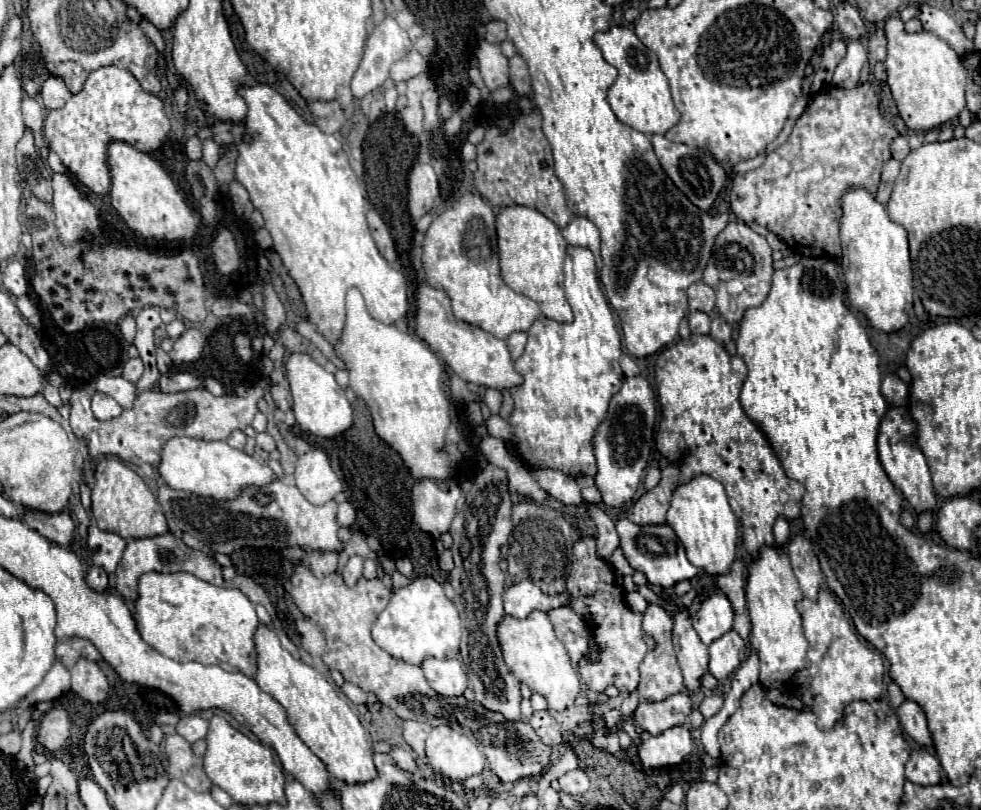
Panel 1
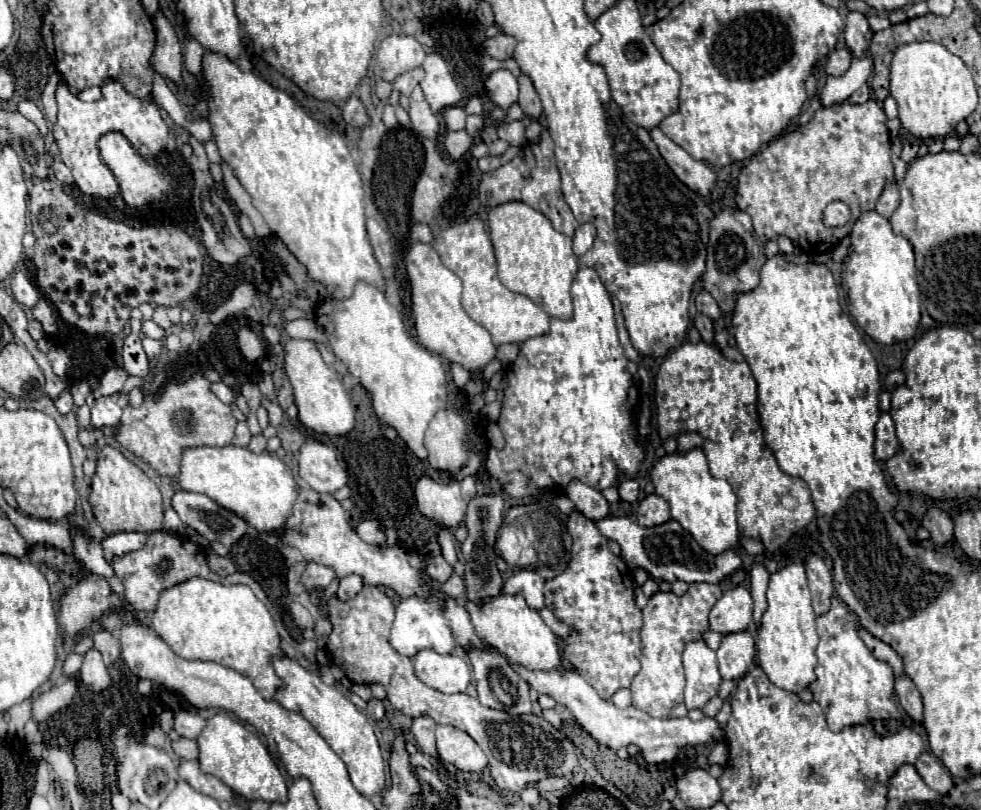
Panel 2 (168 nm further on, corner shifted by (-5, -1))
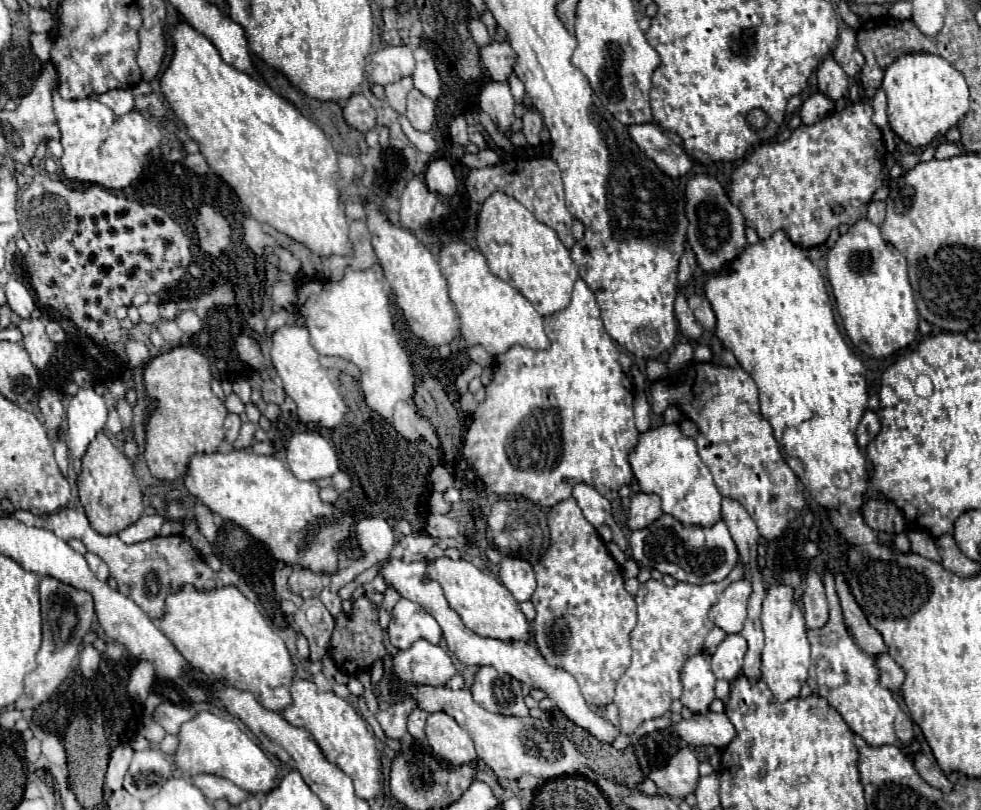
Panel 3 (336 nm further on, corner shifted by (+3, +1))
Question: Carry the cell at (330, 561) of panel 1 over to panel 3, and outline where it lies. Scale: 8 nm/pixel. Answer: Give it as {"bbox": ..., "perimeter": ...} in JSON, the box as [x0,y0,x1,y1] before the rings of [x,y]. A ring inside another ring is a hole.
{"bbox":[289,568,323,598],"perimeter":[[[293,568],[291,576],[289,576],[289,590],[293,594],[299,594],[301,598],[319,596],[323,590],[321,574],[311,572],[307,568]]]}

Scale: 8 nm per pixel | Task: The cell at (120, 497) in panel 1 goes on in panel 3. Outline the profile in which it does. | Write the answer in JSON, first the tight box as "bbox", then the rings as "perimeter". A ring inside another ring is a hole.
{"bbox":[77,432,145,534],"perimeter":[[[99,432],[99,438],[91,442],[83,456],[83,470],[77,478],[77,488],[85,514],[99,534],[119,534],[127,526],[135,524],[145,510],[141,484],[133,472],[131,460],[119,452],[103,432]]]}

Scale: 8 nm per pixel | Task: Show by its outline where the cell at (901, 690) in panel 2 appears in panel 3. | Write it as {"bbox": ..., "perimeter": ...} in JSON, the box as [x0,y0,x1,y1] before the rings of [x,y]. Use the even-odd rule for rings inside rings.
{"bbox":[877,654,905,694],"perimeter":[[[881,654],[877,658],[877,666],[881,670],[881,678],[879,682],[889,688],[889,690],[895,690],[897,694],[901,694],[901,686],[903,686],[903,680],[905,680],[905,672],[901,666],[895,664],[895,660],[889,656],[889,654]]]}

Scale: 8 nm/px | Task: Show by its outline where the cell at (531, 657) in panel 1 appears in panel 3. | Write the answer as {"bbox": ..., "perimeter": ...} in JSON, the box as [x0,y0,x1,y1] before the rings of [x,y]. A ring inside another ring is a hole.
{"bbox":[427,556,531,642],"perimeter":[[[443,556],[443,558],[437,558],[433,564],[429,564],[427,578],[437,580],[443,586],[449,606],[461,616],[463,624],[475,634],[483,638],[497,638],[503,642],[529,642],[531,640],[531,624],[521,612],[519,602],[495,576],[481,572],[467,560],[451,560]]]}

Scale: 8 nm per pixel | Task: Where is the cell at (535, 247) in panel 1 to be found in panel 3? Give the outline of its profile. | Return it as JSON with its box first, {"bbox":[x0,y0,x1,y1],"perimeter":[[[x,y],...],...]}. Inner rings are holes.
{"bbox":[475,192,579,316],"perimeter":[[[495,192],[483,202],[475,240],[487,258],[491,274],[517,288],[539,314],[547,316],[569,306],[573,284],[579,278],[575,264],[569,258],[569,250],[555,230],[537,222],[537,218],[513,196]]]}

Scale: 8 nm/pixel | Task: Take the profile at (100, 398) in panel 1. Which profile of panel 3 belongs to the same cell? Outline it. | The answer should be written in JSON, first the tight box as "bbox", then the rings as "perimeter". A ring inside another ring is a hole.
{"bbox":[67,388,107,458],"perimeter":[[[81,388],[67,408],[67,446],[73,458],[83,458],[87,446],[105,428],[107,404],[93,388]]]}

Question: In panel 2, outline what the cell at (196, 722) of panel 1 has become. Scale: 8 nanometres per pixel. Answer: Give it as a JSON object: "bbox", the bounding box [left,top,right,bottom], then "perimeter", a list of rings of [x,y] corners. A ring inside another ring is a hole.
{"bbox":[175,710,205,740],"perimeter":[[[187,710],[175,714],[175,730],[179,736],[195,740],[203,728],[205,728],[205,718],[201,718],[199,714],[191,714]]]}

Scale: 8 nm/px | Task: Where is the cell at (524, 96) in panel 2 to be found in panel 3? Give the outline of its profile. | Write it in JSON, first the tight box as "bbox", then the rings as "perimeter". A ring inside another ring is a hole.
{"bbox":[521,102,543,146],"perimeter":[[[521,102],[521,104],[525,104],[527,106],[527,110],[525,110],[525,114],[523,114],[523,134],[525,134],[525,138],[527,138],[527,142],[531,144],[531,146],[537,146],[539,144],[539,132],[541,132],[541,128],[543,128],[543,120],[541,120],[541,114],[531,106],[531,104],[527,104],[527,102]]]}

